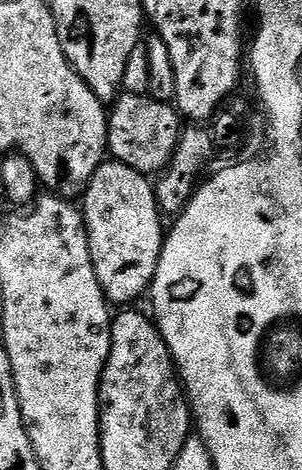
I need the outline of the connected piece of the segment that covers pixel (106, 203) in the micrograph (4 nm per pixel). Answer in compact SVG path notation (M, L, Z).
M104 161L81 196L80 210L86 221L92 265L107 300L114 305L137 304L134 302L151 290L164 242L164 216L158 210L154 183L128 165Z

